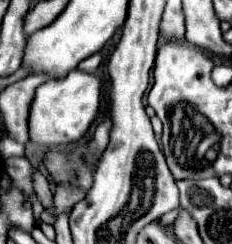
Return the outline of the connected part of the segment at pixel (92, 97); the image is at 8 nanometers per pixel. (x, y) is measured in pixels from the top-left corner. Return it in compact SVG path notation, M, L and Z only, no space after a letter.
M73 69L65 79L45 81L37 87L35 97L29 105L29 139L45 151L57 145L79 141L99 111L99 97L101 81L95 75L83 73L79 69Z

